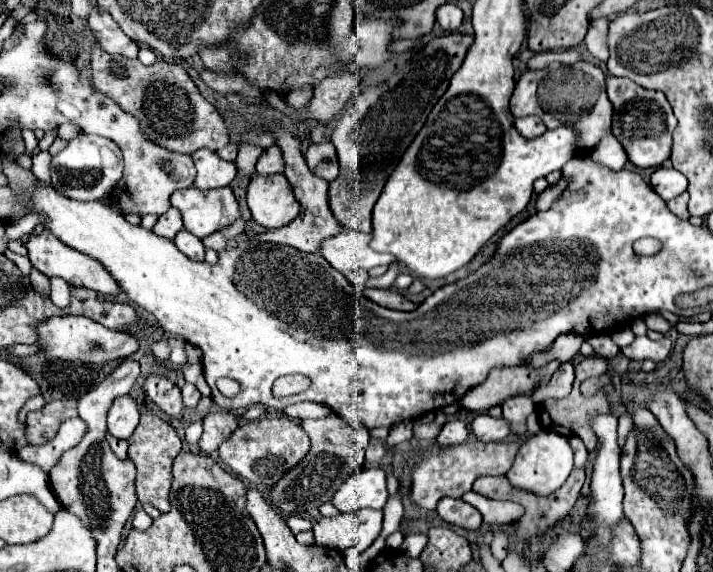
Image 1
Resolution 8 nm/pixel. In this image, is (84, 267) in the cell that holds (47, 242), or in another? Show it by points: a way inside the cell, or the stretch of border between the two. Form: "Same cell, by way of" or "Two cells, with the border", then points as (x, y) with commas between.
Same cell, by way of (65, 254)

